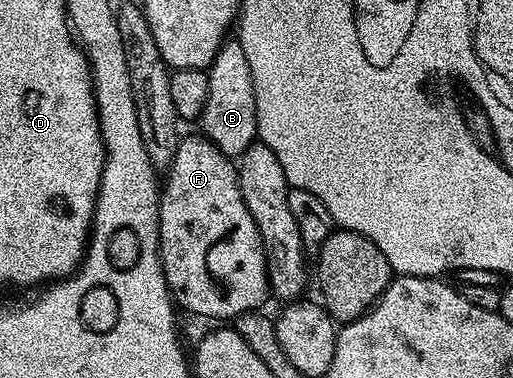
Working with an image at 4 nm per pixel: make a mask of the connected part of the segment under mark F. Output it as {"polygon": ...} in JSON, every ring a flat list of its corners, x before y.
{"polygon":[[194,132,190,138,182,137,175,152,174,160,167,169,169,179,164,179,161,196,161,225,159,227,159,253,161,256,161,267,165,273,165,282,169,286,170,295,175,299,176,305,182,311,190,310,201,318,226,318,232,320,240,314,248,314,256,311,265,302,265,297,270,297,269,273,267,272,267,260,263,240,259,236,259,228,255,228,255,220,251,220,251,212,247,212,247,204,243,204,243,196,237,179,237,167,230,155,224,154,210,138]]}

